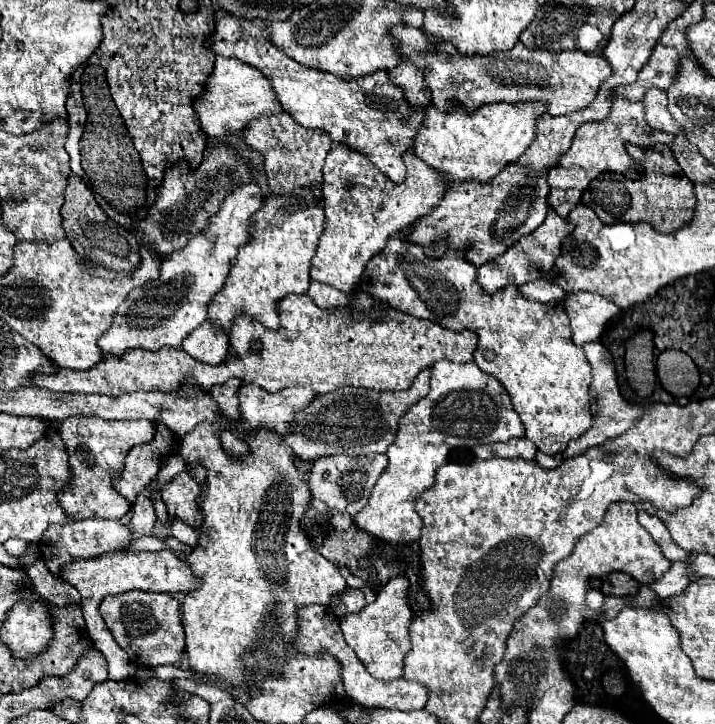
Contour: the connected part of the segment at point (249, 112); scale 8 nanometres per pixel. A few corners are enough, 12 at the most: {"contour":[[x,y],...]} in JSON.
{"contour":[[216,57],[196,101],[208,137],[282,113],[270,81]]}

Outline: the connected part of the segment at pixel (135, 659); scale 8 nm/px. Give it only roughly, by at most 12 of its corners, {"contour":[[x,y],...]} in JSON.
{"contour":[[168,593],[106,597],[100,615],[136,665],[184,651],[180,603]]}

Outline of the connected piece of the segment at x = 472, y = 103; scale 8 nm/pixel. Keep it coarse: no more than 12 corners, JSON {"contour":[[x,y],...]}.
{"contour":[[422,29],[392,35],[426,69],[432,105],[542,101],[588,107],[612,75],[602,55],[532,51],[462,57]]}

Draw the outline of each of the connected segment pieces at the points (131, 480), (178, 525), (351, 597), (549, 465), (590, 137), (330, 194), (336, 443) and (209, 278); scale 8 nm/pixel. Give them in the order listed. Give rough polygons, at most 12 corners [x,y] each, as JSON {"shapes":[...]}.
{"shapes":[[[158,423],[150,443],[132,447],[114,489],[130,501],[128,525],[138,491],[150,489],[154,475],[180,441]],[[168,517],[168,533],[186,545],[198,545],[198,531]],[[350,589],[342,595],[348,613],[366,605],[362,589]],[[536,453],[536,461],[546,467],[554,469],[562,463],[562,455],[544,455]],[[616,97],[584,123],[548,171],[548,203],[566,219],[600,173],[638,177],[628,143],[674,143],[646,123],[642,103]],[[330,149],[314,281],[354,291],[386,239],[446,183],[412,151],[390,183],[360,151]],[[340,387],[278,435],[300,459],[386,453],[400,417],[428,395]],[[264,193],[226,195],[208,227],[130,291],[98,347],[182,347],[206,319]]]}

